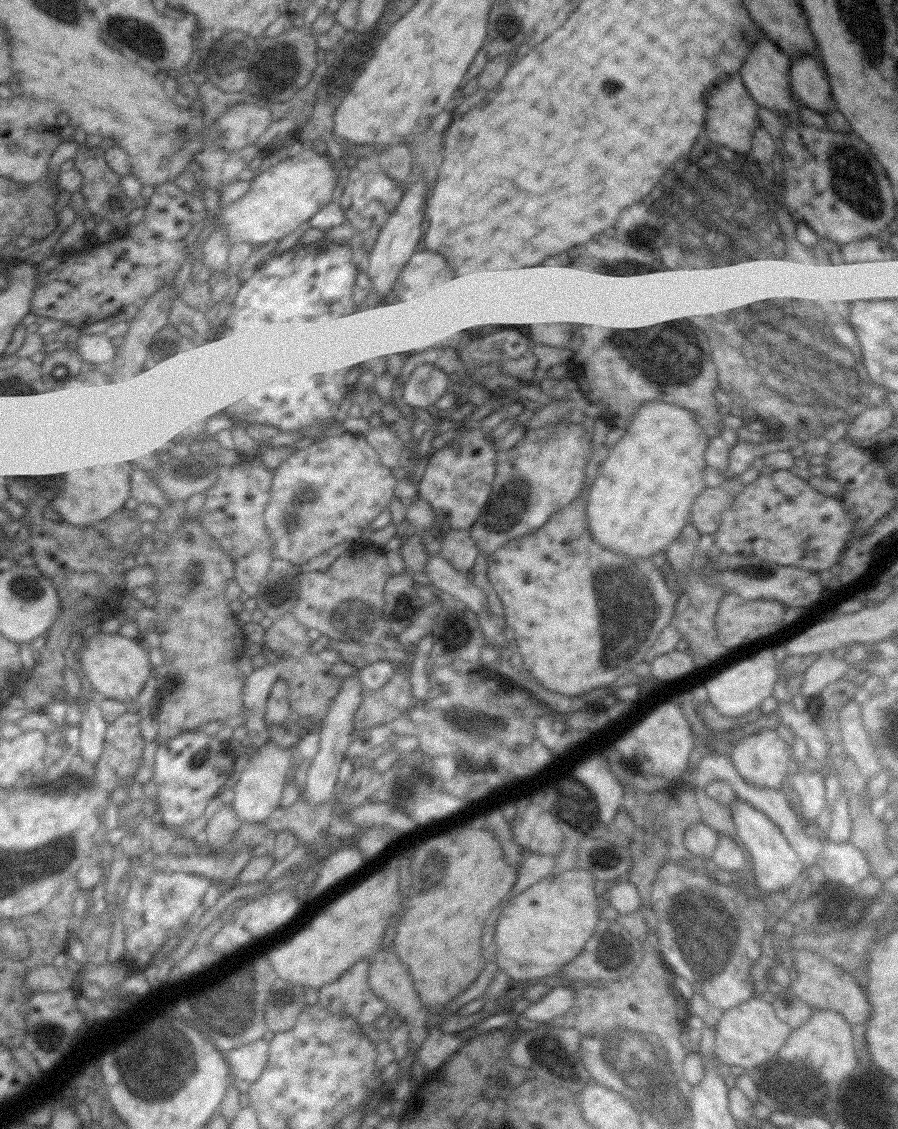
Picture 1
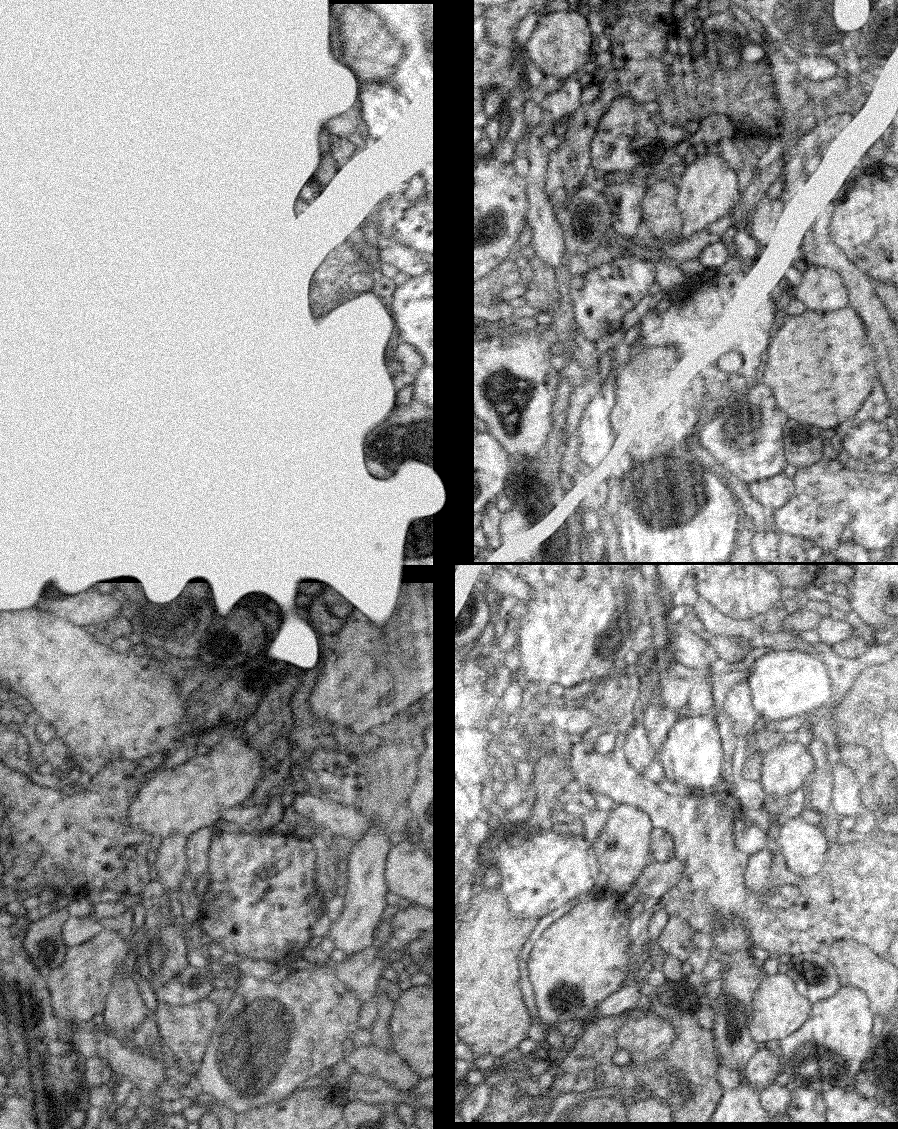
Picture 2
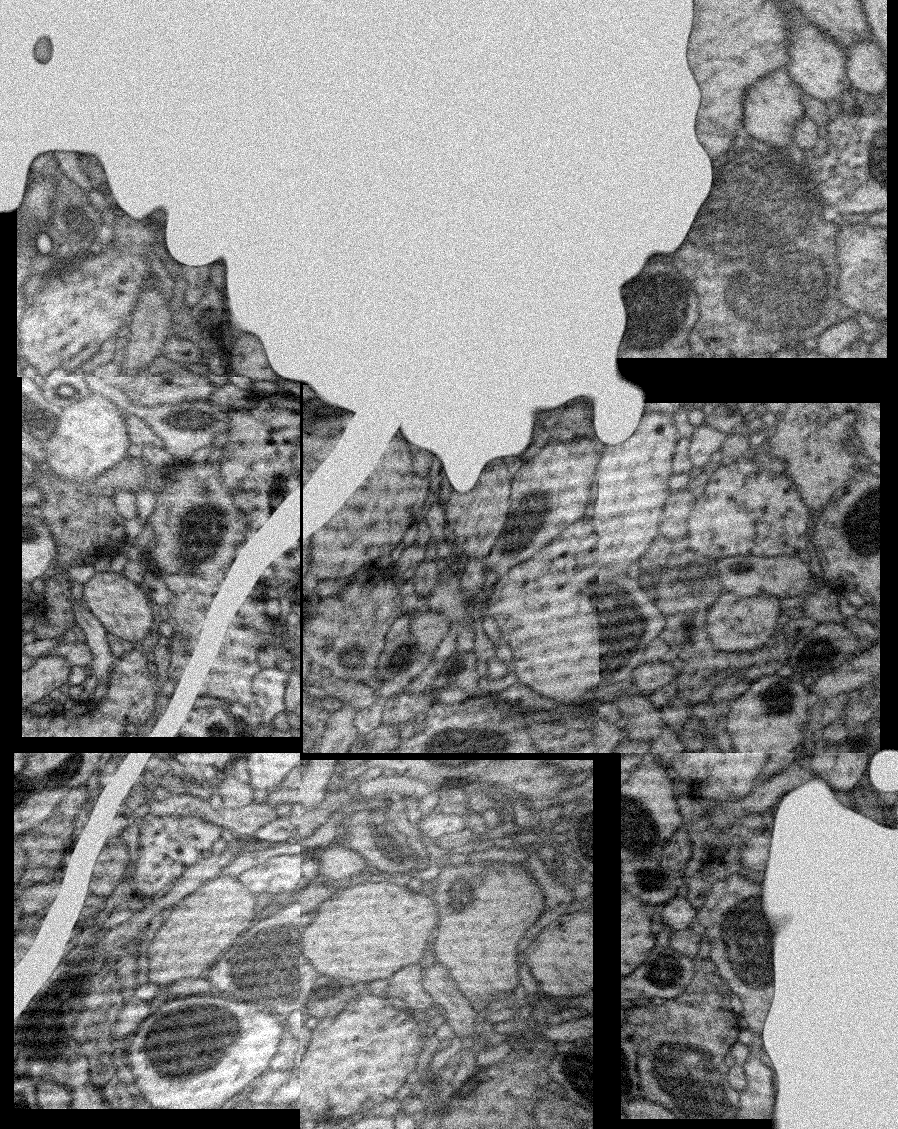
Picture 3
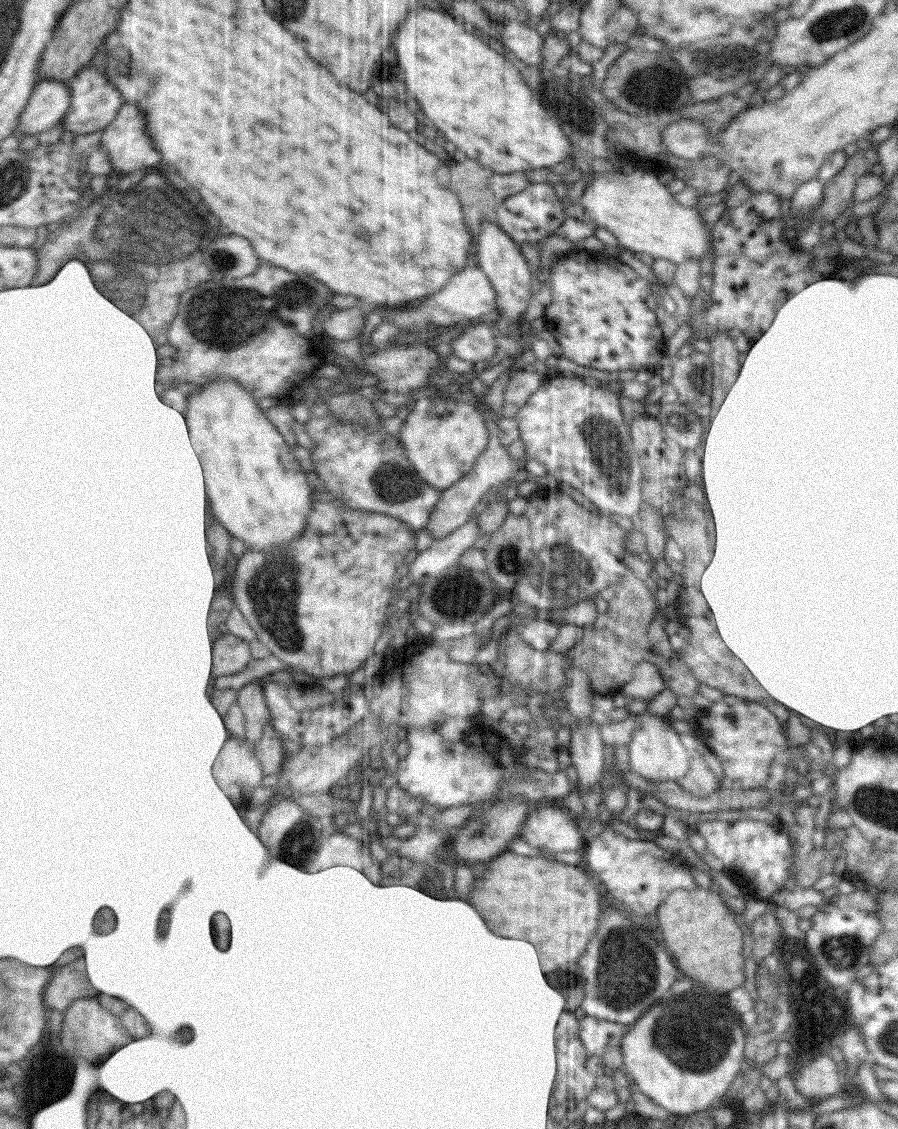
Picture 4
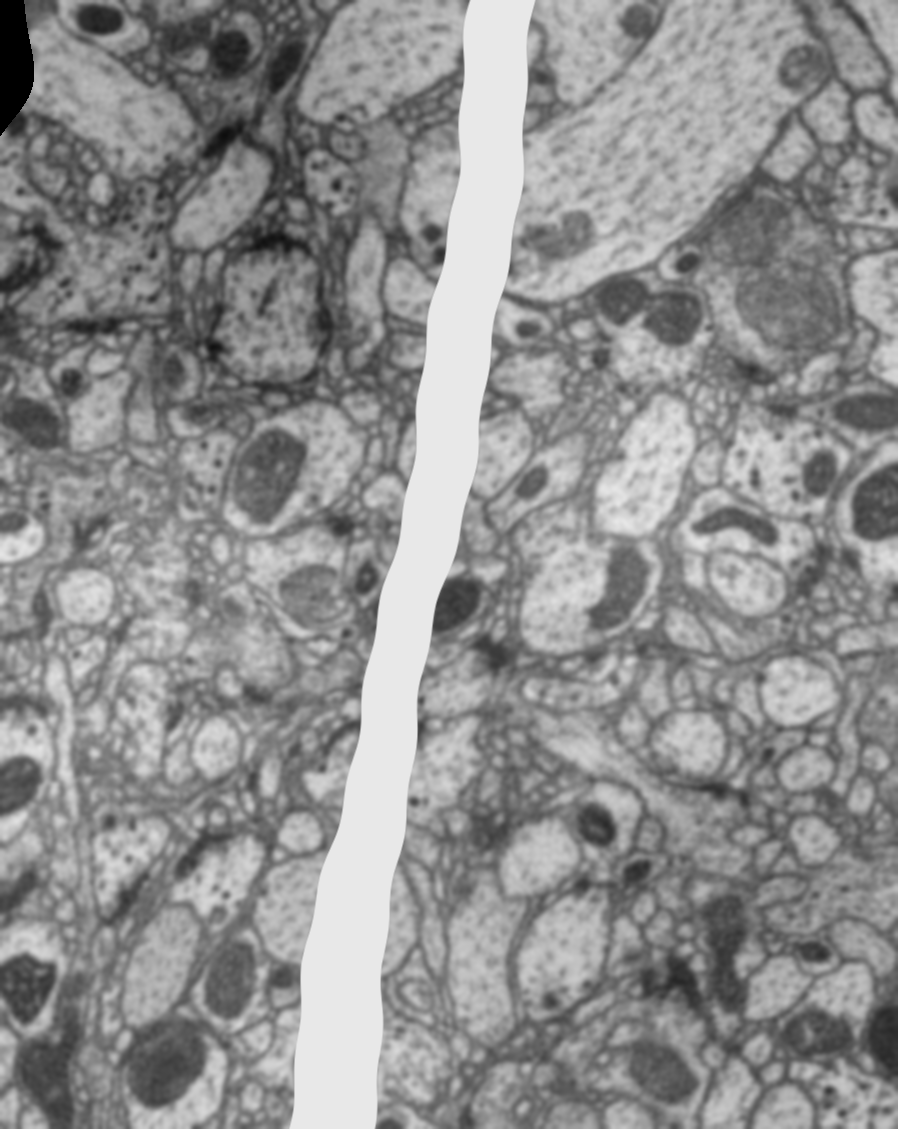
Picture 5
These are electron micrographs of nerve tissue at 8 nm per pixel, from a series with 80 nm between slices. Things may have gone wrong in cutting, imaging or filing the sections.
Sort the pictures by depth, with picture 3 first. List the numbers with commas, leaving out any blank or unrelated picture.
3, 1, 4, 5, 2

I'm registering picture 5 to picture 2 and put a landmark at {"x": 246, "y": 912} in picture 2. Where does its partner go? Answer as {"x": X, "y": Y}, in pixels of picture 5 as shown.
{"x": 257, "y": 339}

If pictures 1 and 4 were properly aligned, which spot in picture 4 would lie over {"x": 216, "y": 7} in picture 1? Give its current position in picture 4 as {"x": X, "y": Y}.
{"x": 736, "y": 10}

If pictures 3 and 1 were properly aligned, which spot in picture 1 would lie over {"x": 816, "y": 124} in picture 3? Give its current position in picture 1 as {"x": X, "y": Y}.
{"x": 764, "y": 126}

